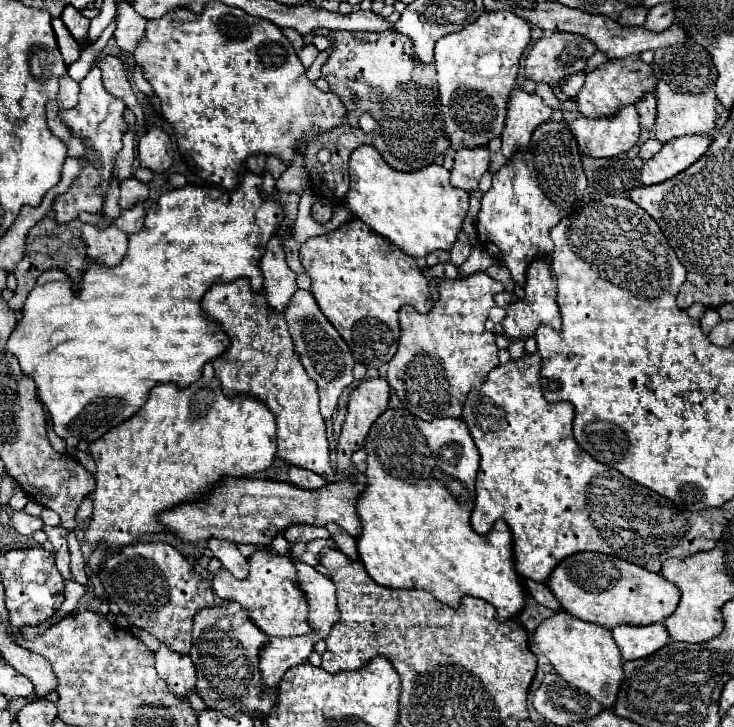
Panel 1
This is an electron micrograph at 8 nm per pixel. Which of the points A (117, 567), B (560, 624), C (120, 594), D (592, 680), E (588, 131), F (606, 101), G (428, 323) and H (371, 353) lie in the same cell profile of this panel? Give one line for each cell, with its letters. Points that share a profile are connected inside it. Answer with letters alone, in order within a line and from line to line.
A C
B D
E
F
G
H

